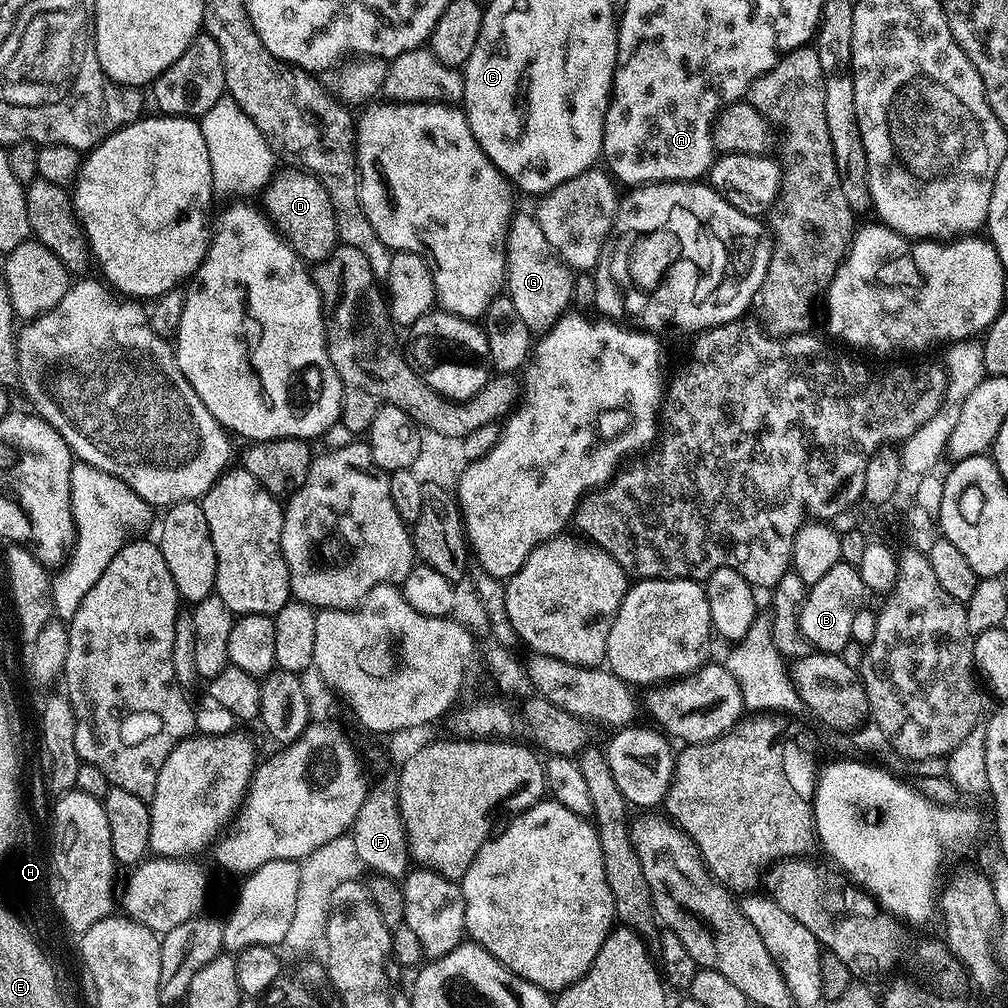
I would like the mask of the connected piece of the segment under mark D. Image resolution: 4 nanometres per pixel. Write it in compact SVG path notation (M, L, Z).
M303 170L281 171L272 177L268 187L262 193L263 207L267 215L277 224L294 251L305 262L323 262L332 255L338 246L336 219L330 194L317 176Z

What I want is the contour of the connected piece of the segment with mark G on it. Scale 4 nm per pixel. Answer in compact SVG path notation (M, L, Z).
M517 211L513 215L506 234L506 262L506 295L514 302L518 314L532 333L547 332L558 317L569 311L573 303L574 272L552 249L550 242L546 242L546 234L542 234L542 226L538 226L531 211Z

